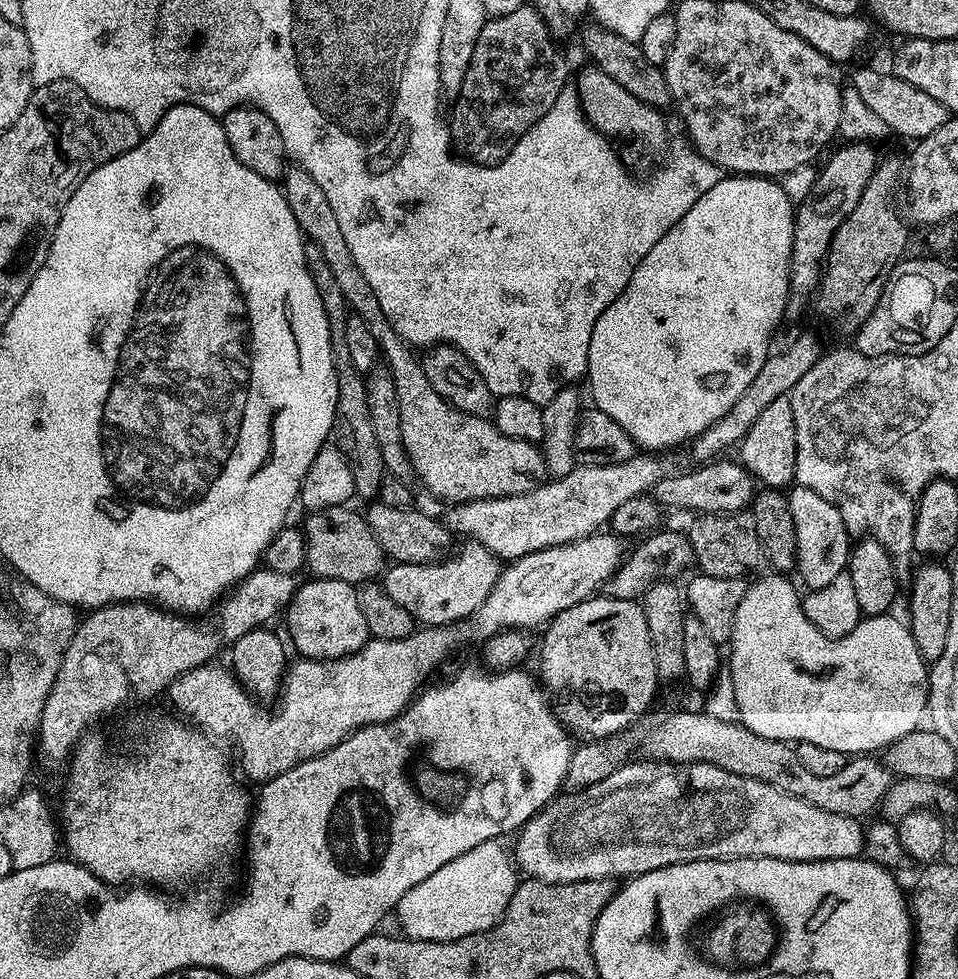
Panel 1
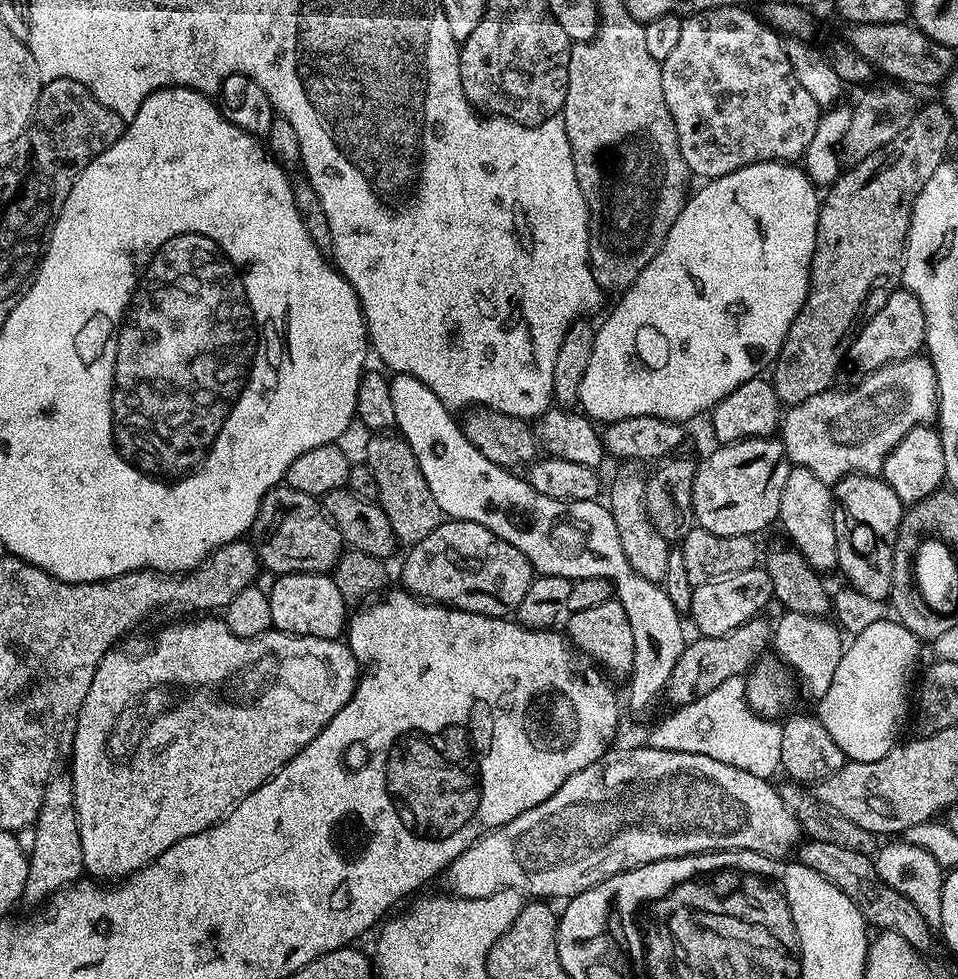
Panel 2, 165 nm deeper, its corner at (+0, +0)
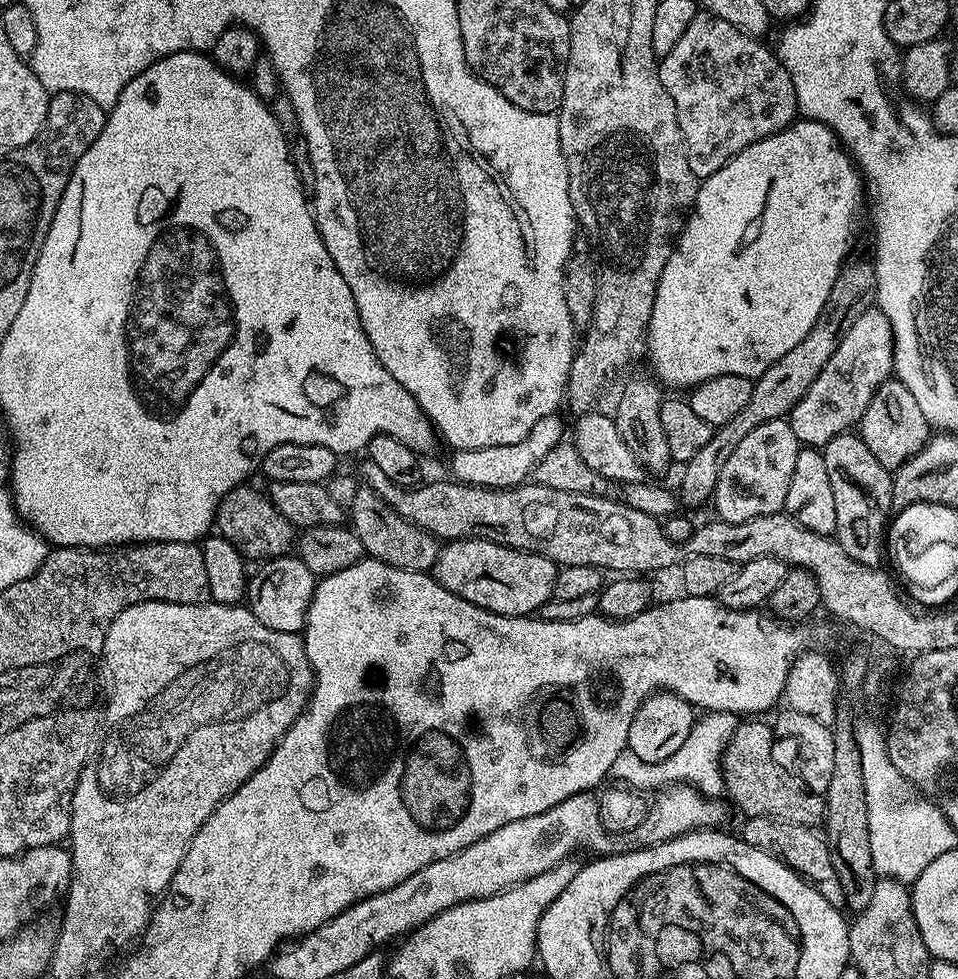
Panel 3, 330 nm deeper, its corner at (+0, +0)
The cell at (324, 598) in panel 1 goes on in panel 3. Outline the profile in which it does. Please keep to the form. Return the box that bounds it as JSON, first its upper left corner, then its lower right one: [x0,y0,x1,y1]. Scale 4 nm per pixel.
[246,554,318,633]

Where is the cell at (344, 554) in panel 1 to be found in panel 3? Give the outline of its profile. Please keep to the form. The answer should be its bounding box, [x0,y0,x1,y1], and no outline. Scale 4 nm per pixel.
[215,482,294,562]

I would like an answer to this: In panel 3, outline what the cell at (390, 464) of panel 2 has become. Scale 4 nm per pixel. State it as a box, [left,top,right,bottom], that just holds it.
[350,486,441,572]

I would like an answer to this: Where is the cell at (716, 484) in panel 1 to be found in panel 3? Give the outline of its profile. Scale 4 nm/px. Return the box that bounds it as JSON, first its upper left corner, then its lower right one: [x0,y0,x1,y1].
[711,419,802,522]

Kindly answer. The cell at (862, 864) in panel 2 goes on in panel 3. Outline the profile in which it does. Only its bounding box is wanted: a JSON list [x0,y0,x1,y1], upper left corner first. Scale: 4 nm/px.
[738,816,845,909]

